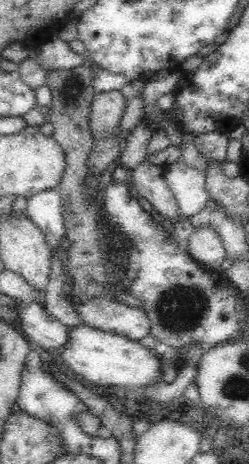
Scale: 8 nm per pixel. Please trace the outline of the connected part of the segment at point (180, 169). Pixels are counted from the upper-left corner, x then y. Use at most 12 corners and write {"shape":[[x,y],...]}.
{"shape":[[181,158],[163,167],[182,216],[210,201],[206,176]]}

